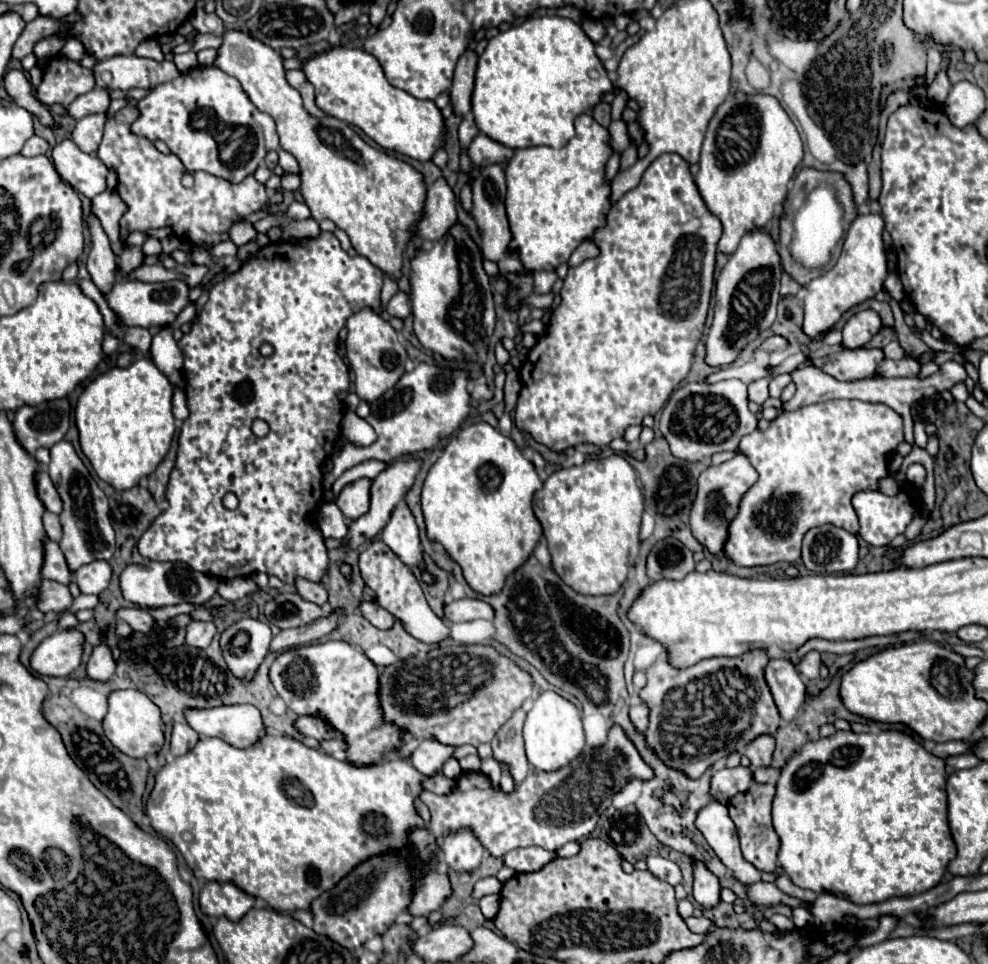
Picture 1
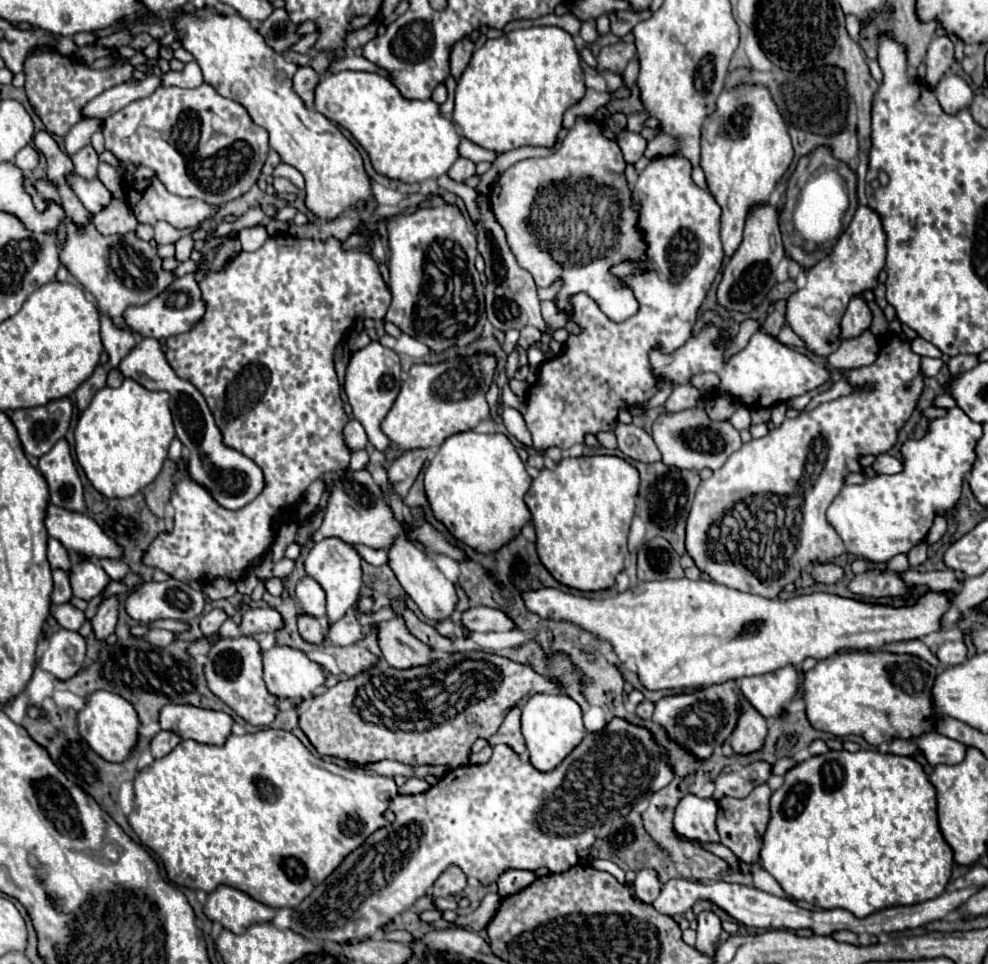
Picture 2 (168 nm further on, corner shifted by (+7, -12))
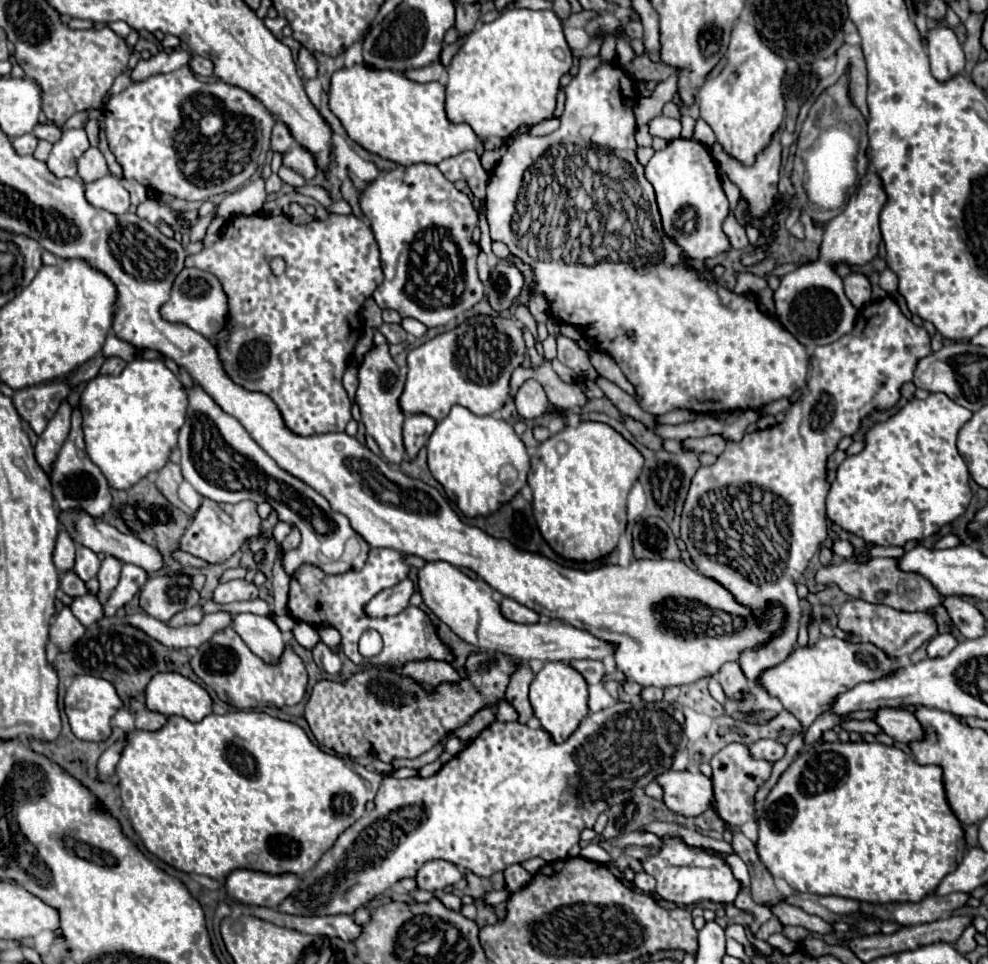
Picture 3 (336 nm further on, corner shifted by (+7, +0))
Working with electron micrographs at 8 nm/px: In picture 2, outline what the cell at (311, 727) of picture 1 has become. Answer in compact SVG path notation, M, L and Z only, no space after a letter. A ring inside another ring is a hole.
M472 650L444 656L440 654L430 664L406 670L398 670L382 662L370 672L364 672L348 682L338 682L336 686L324 690L308 704L308 708L302 708L298 716L302 732L322 756L336 756L342 760L354 760L358 764L388 758L412 766L446 764L450 768L460 768L470 762L474 740L494 736L510 708L522 708L530 696L542 692L556 692L556 684L536 674L530 666L516 664L490 652Z

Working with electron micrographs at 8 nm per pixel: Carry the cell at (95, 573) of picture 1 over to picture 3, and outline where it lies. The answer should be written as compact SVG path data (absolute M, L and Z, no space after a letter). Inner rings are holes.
M78 544L76 548L76 564L74 564L74 572L84 580L88 582L90 578L94 578L100 570L100 558L96 552L92 552L90 548Z

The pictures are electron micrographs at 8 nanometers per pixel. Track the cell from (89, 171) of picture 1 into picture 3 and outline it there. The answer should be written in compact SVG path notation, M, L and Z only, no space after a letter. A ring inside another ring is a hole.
M108 174L92 184L86 184L86 198L92 206L102 208L116 216L126 214L130 208L128 190L112 174Z

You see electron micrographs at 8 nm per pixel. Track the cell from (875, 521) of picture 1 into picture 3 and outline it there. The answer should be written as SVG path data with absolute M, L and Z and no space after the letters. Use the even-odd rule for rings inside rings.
M928 394L928 398L924 400L912 400L908 402L906 406L902 406L896 414L892 414L888 420L884 422L876 422L874 426L870 426L864 434L864 450L856 456L850 456L846 458L838 470L836 470L836 480L830 484L830 492L828 492L828 498L826 498L826 510L828 510L828 520L836 522L840 528L856 534L858 538L866 540L866 542L872 542L872 544L878 544L878 546L904 546L906 542L910 540L926 540L930 538L932 534L936 534L942 526L950 524L952 520L956 520L964 510L966 506L970 504L970 498L972 498L972 492L970 492L970 486L968 486L968 480L970 480L970 474L968 474L968 468L962 460L962 456L958 454L956 450L956 436L960 432L960 428L972 418L972 412L954 404L946 394Z

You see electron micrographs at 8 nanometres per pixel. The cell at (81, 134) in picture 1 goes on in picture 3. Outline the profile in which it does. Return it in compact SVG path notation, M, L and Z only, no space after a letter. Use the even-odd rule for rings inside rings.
M88 148L82 158L78 160L78 176L84 180L84 182L94 182L102 176L108 174L108 166L106 166L106 160L102 156L102 152L98 148Z

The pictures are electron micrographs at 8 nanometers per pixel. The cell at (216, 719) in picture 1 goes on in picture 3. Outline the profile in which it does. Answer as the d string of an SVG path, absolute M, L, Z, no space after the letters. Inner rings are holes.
M158 672L146 686L146 706L164 716L184 716L200 722L210 714L212 698L208 692L178 672Z

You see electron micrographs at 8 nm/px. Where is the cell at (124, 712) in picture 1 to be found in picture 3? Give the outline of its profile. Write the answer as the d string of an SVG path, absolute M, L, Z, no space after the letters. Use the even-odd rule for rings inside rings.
M74 676L72 684L66 688L64 712L68 716L72 732L80 740L90 740L90 742L106 740L112 732L110 718L116 714L118 708L122 708L122 700L118 698L114 686L108 680L94 678L94 676Z

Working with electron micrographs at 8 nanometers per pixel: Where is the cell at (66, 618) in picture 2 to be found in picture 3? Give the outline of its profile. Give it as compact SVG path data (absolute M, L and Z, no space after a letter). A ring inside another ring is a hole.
M90 594L76 598L70 608L72 608L74 616L76 616L84 626L92 626L92 624L96 624L98 620L104 618L104 608L102 608L100 600L98 600L96 596L90 596Z

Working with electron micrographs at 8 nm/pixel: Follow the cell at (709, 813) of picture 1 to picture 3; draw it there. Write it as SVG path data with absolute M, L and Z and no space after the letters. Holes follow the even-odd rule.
M666 770L654 778L662 792L664 804L684 816L698 816L710 808L712 782L700 772Z

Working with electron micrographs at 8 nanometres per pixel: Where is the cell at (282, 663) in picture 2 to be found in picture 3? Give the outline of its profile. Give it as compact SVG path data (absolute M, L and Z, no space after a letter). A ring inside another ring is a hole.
M234 614L232 628L242 636L244 644L268 664L278 662L280 654L284 652L284 640L278 626L272 618L258 616L258 614Z

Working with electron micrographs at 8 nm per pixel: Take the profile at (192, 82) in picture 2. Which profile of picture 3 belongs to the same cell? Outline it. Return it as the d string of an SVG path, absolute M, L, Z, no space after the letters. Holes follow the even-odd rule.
M192 56L190 68L192 68L198 76L202 76L202 78L210 78L210 76L214 74L214 64L212 64L208 58L204 58L204 56Z

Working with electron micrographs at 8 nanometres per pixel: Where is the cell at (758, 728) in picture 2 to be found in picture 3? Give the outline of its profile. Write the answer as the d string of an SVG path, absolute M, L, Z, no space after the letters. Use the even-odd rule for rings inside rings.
M738 662L724 664L716 676L718 676L718 682L722 684L728 698L738 698L740 692L748 690L748 680L746 680Z

